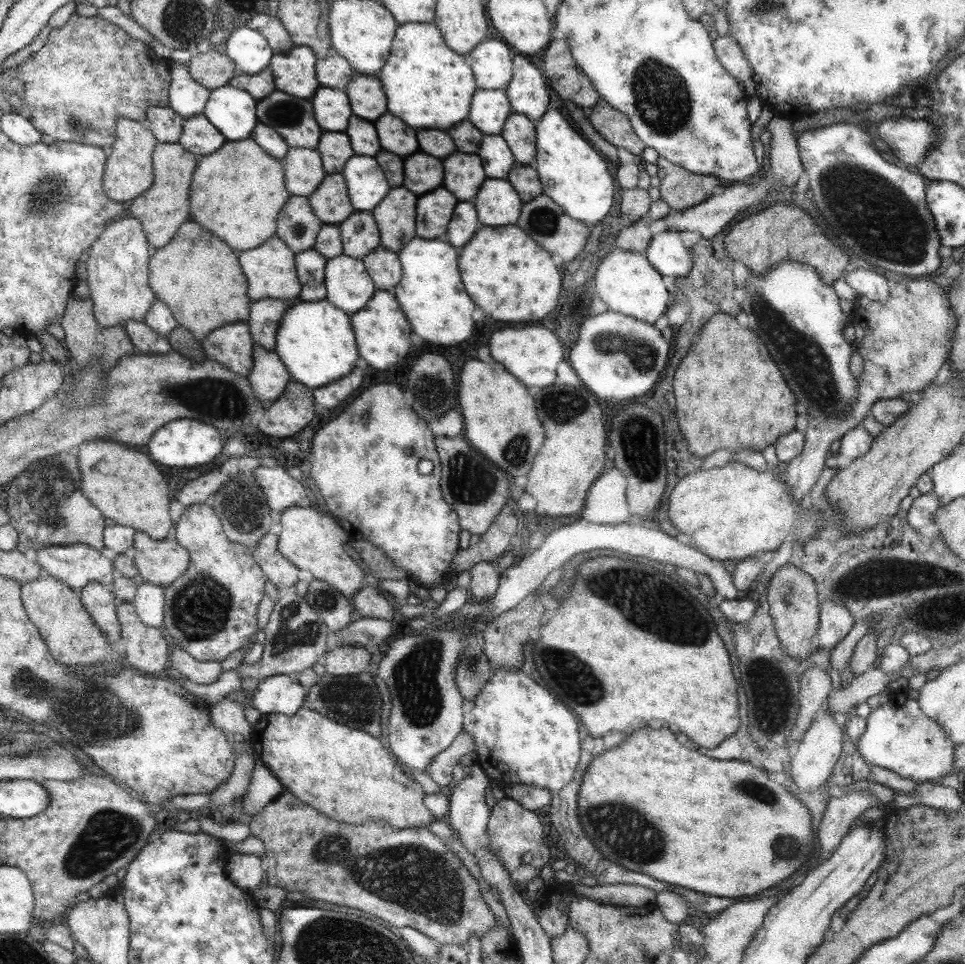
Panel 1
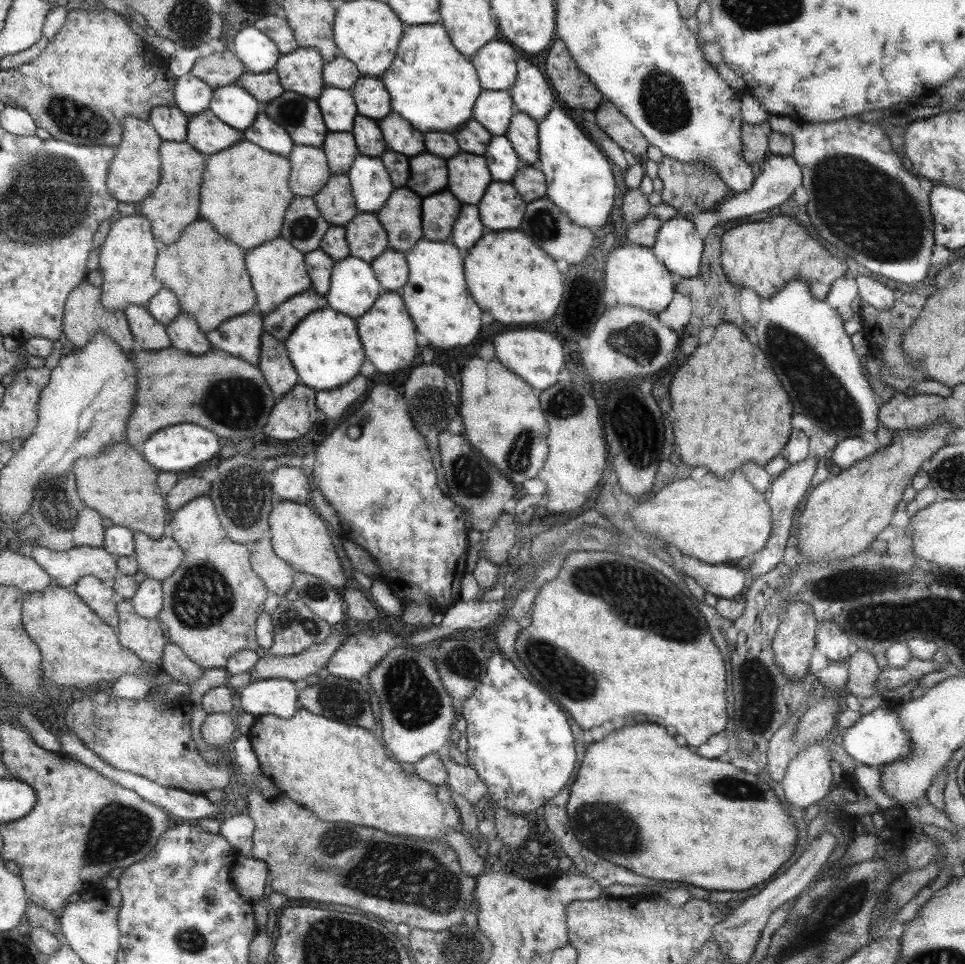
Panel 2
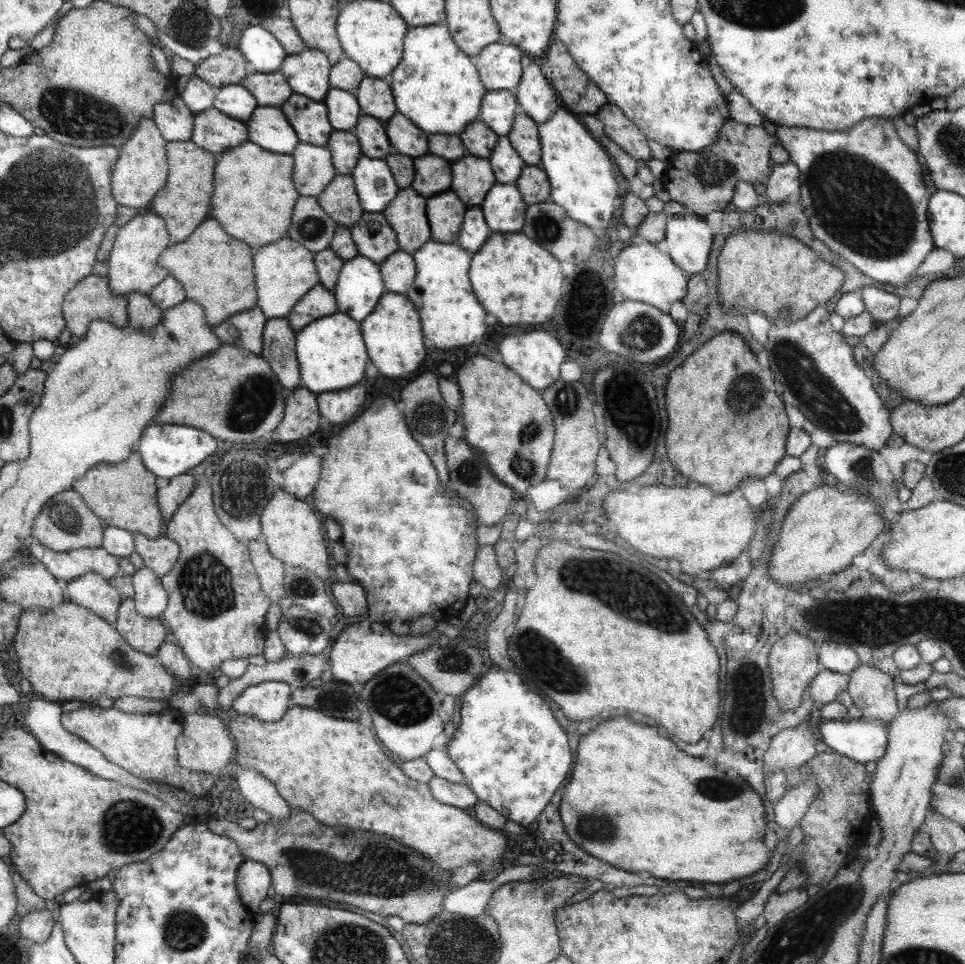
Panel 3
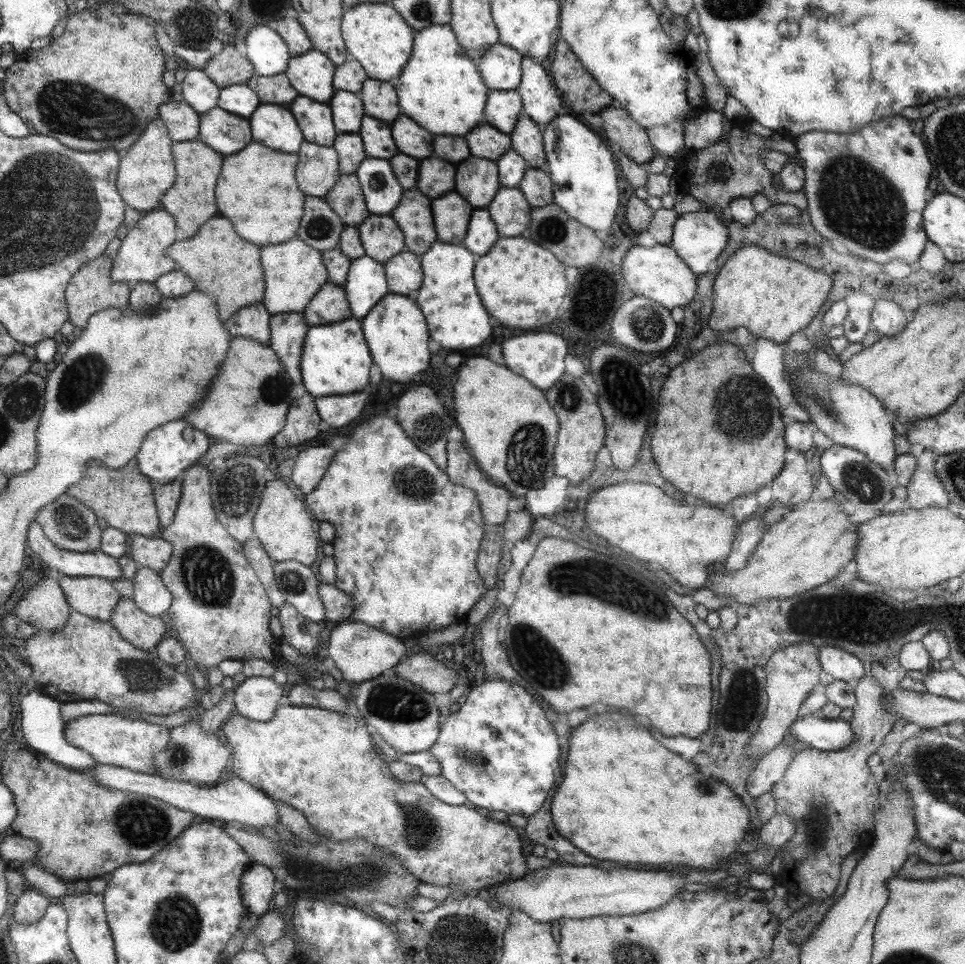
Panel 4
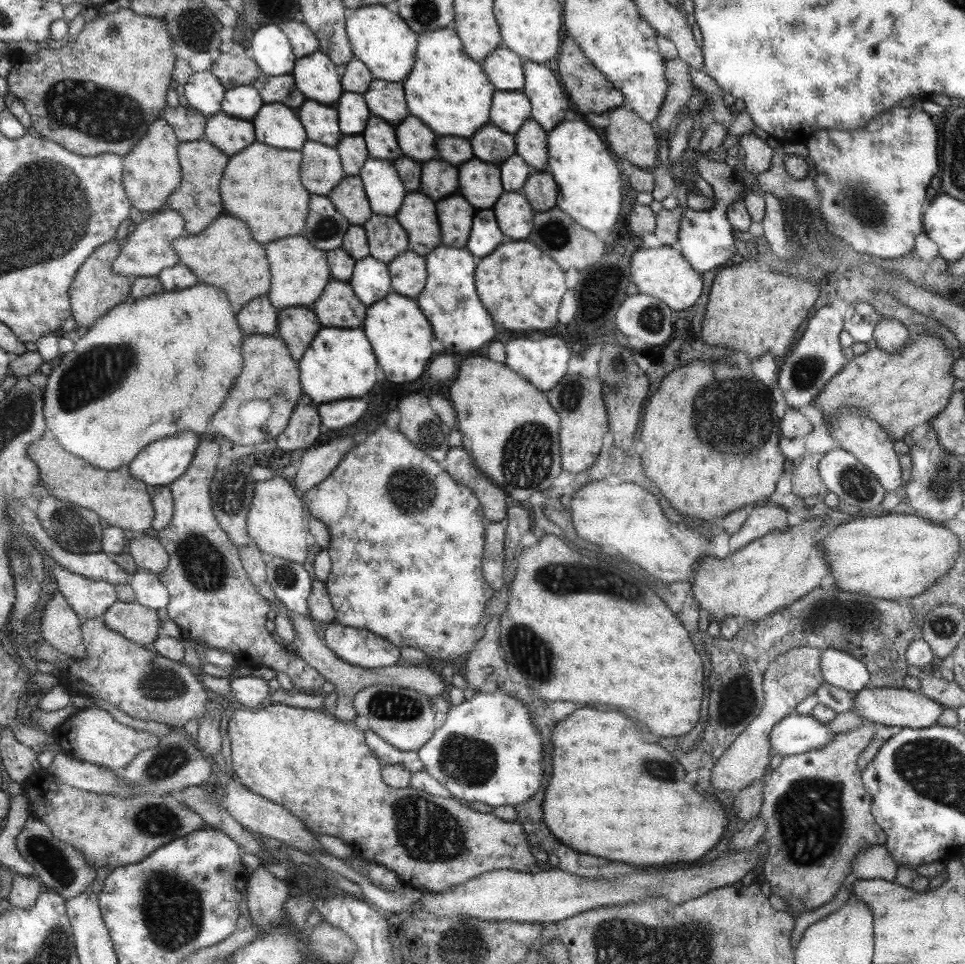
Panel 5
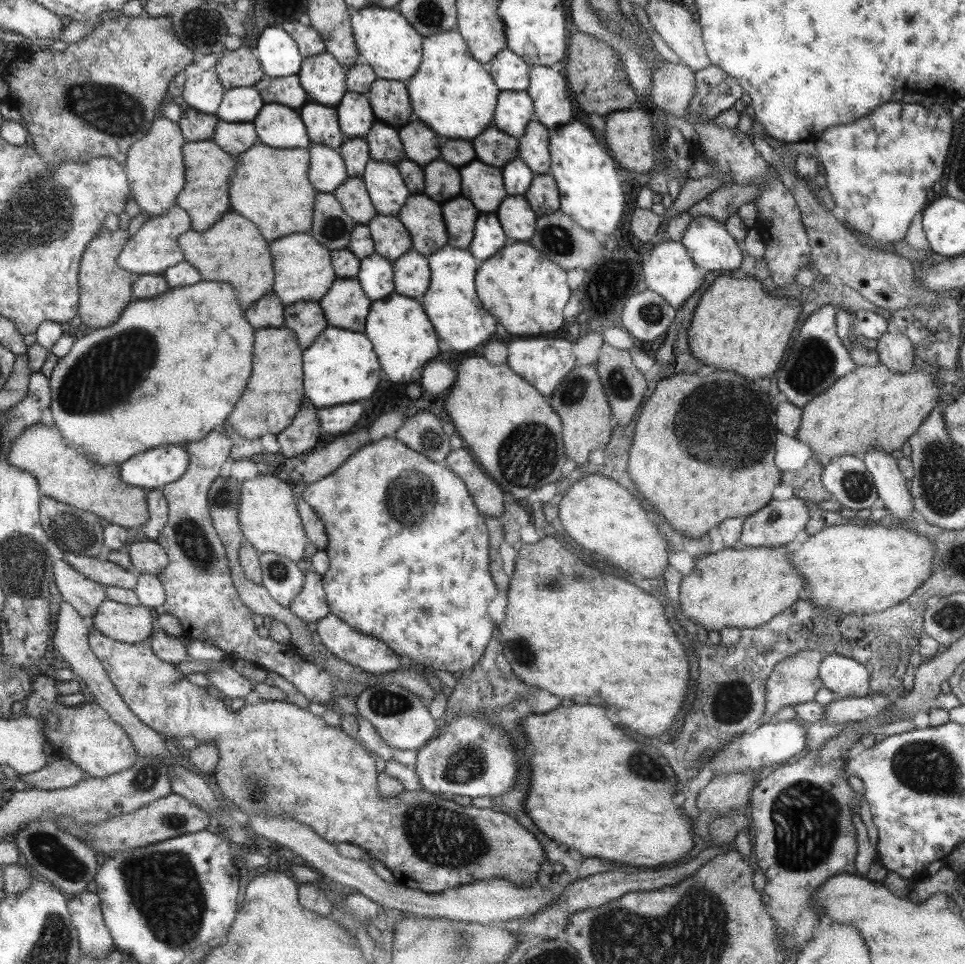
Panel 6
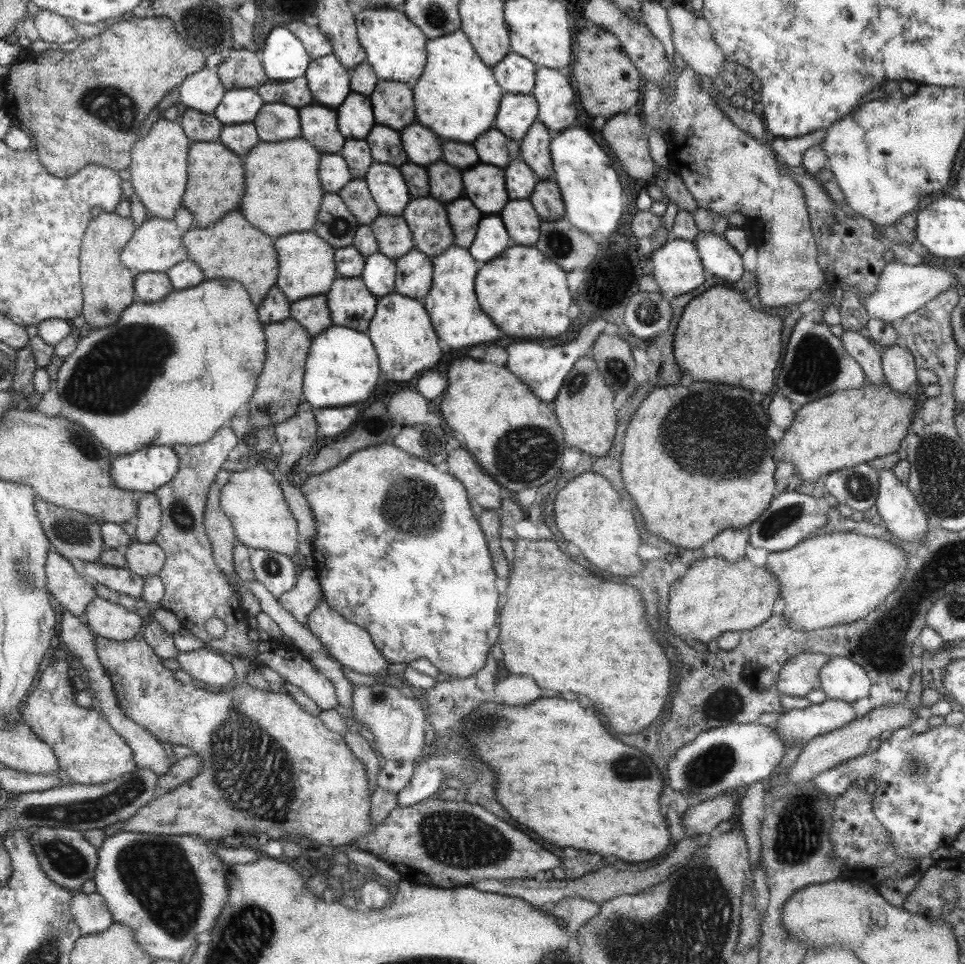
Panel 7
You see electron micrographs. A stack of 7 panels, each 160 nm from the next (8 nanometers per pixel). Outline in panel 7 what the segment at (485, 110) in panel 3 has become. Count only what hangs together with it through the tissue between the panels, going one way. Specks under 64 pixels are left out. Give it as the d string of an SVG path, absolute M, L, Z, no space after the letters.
M506 94L498 107L495 129L519 142L536 122L535 116L538 116L538 102L531 94Z

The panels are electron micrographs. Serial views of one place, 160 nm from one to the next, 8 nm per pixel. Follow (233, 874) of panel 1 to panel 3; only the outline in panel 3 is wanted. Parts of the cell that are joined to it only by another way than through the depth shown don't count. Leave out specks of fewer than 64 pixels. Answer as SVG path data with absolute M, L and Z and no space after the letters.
M245 859L238 867L237 887L242 903L251 912L257 913L259 904L265 900L269 890L269 871L266 865L259 861Z

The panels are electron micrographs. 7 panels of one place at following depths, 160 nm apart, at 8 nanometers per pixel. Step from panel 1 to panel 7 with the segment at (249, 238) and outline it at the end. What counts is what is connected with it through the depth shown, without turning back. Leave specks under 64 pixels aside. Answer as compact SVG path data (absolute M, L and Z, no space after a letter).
M302 136L277 143L259 139L243 162L247 164L247 192L241 204L243 216L255 228L263 228L273 240L291 232L312 231L325 194L321 181L317 180L320 163L321 153Z

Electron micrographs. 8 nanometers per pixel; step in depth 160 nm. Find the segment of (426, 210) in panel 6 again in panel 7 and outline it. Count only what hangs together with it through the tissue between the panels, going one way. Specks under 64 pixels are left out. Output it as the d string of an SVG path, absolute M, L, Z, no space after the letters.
M434 197L411 198L402 219L413 234L414 248L432 258L454 244L445 205Z

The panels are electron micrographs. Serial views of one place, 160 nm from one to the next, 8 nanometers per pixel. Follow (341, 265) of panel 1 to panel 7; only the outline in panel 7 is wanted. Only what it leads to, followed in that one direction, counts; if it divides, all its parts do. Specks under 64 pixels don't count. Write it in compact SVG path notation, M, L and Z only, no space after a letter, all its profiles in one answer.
M377 252L365 258L365 266L360 277L374 297L382 297L394 292L395 275L394 259Z

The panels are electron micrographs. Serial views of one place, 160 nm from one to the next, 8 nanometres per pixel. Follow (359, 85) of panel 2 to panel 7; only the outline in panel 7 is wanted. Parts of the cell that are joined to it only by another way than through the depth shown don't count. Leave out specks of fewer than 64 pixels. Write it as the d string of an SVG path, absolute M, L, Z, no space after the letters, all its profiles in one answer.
M378 79L378 84L370 96L377 125L403 131L403 128L415 120L411 90L405 83Z

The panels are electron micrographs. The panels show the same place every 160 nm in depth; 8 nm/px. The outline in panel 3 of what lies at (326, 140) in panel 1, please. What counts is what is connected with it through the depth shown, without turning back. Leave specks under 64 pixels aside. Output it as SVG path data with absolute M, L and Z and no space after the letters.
M336 131L330 136L326 147L330 149L334 170L339 175L350 175L362 152L353 132Z

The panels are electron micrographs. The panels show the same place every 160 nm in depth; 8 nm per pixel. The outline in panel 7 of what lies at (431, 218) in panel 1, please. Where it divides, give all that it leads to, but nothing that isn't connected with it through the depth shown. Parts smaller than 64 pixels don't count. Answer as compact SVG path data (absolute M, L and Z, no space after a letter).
M465 198L452 200L445 204L446 213L449 217L450 228L454 234L454 244L461 248L469 249L478 230L481 218L481 211L477 210L473 203Z

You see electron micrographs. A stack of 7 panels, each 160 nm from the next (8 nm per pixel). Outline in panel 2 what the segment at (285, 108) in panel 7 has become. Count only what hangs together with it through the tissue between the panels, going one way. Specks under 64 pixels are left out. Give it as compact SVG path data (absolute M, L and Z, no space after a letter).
M260 112L254 123L242 133L242 140L259 145L267 152L288 157L293 150L294 141L281 125L275 124L269 115Z

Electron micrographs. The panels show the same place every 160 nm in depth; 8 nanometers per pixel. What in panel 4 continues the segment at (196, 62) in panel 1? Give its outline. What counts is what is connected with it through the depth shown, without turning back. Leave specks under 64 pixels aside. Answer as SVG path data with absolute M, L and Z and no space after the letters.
M245 44L235 48L223 48L221 52L215 52L215 60L209 60L204 64L203 71L220 89L234 85L246 84L255 75L254 65L245 56Z

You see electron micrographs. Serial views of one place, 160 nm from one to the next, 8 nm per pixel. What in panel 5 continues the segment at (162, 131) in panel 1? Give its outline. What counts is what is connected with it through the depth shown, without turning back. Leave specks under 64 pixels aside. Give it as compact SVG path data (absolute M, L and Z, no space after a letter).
M178 105L175 108L165 108L160 118L174 130L178 143L194 142L205 135L206 116L203 116L190 105Z

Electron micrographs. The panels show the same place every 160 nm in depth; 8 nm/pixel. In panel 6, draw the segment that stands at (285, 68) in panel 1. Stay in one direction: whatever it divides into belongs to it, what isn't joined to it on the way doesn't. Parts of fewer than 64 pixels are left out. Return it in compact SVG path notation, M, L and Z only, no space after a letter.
M327 51L302 59L297 76L310 103L335 108L346 95L343 68Z

